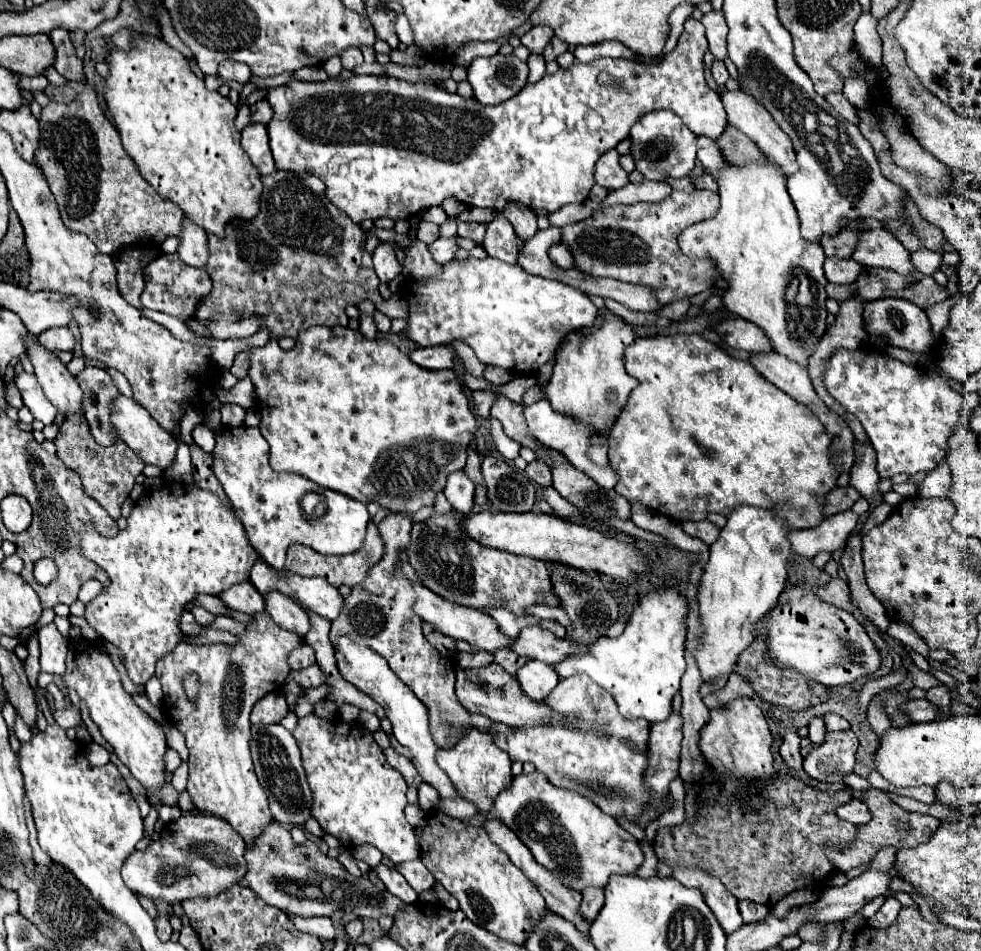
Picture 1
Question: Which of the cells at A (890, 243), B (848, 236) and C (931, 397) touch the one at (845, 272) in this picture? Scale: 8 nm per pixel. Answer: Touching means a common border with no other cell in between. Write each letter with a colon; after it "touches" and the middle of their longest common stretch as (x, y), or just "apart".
A: touches (857, 262)
B: touches (838, 257)
C: apart

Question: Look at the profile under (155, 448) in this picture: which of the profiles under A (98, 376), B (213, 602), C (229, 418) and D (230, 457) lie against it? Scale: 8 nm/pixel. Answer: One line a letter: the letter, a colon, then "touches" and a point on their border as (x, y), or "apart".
A: touches (110, 418)
B: apart
C: apart
D: apart

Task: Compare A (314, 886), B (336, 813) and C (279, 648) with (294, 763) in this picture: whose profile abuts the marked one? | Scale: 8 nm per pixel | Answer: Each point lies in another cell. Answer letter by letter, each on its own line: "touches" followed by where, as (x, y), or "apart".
A: touches (281, 824)
B: touches (304, 771)
C: touches (256, 775)

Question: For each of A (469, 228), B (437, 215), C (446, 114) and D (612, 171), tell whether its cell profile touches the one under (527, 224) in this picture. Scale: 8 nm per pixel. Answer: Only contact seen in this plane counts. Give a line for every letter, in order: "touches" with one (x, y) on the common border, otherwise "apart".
A: apart
B: apart
C: touches (518, 203)
D: apart

